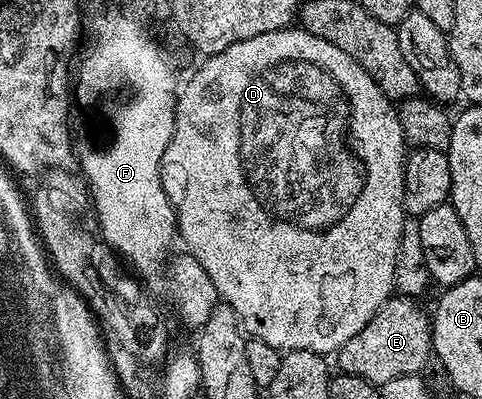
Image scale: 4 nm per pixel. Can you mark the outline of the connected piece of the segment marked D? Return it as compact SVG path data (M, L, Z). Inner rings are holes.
M302 27L279 29L262 35L254 35L254 39L242 39L238 43L230 43L230 47L226 47L226 51L218 51L205 56L201 61L204 62L197 67L196 74L185 85L183 82L182 88L179 90L176 98L176 129L172 133L172 138L162 155L162 163L160 164L160 182L170 199L173 211L176 213L176 228L179 240L181 242L184 240L183 248L194 259L198 259L198 263L202 263L202 271L206 271L206 275L210 275L210 283L214 283L217 298L236 312L237 322L249 338L262 343L270 343L270 347L281 351L305 349L321 355L335 354L343 345L350 343L350 339L354 339L354 335L358 335L358 331L362 331L362 327L366 327L366 323L370 323L370 319L374 319L376 312L387 303L389 297L393 296L394 293L396 256L400 250L400 236L406 220L404 211L406 142L402 131L402 123L396 114L397 106L381 91L378 83L374 83L374 79L370 79L370 75L366 75L366 71L362 67L358 67L358 63L354 63L354 59L350 59L350 55L346 55L346 51L338 51L338 47L334 47L334 43L326 43L326 39L318 39L318 35L310 35ZM300 293L302 296L308 297L308 301L312 305L318 304L320 296L324 293L324 301L326 304L332 305L332 309L300 309Z

